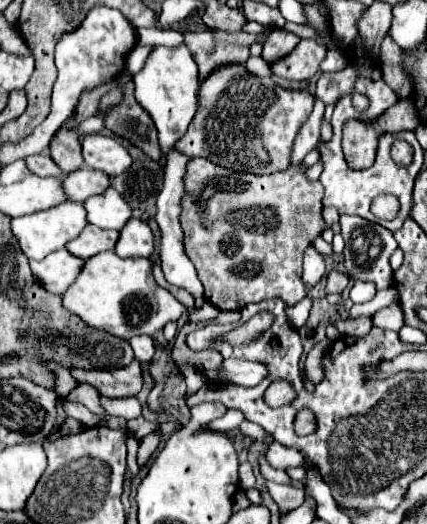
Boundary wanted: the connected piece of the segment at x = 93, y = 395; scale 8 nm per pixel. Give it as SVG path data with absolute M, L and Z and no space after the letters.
M80 384L76 390L72 390L66 396L66 400L68 402L80 402L80 404L84 404L96 416L106 416L104 408L100 406L100 392L94 386L90 386L90 384Z

